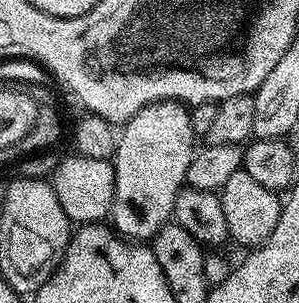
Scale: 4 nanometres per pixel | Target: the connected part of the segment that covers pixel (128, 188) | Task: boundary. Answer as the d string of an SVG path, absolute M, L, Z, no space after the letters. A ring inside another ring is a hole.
M154 102L140 108L121 127L116 138L112 165L114 168L114 203L108 215L113 229L127 240L150 240L160 227L171 221L174 201L184 188L188 164L196 149L189 109L181 102Z

